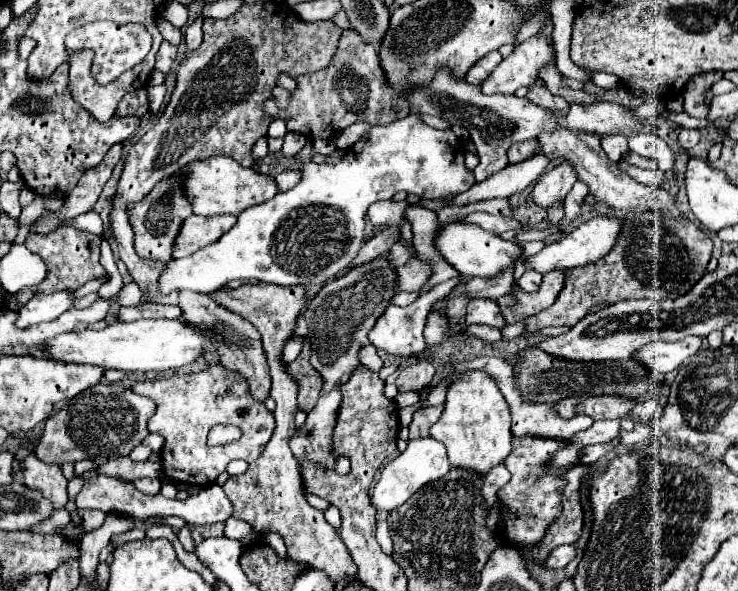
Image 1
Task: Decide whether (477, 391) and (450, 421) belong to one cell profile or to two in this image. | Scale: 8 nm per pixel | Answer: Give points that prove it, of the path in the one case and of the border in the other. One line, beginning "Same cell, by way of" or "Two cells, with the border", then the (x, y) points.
Same cell, by way of (455, 409)

